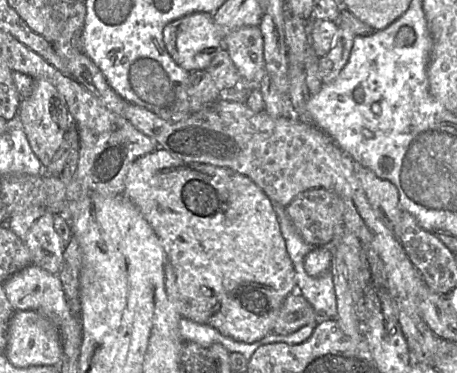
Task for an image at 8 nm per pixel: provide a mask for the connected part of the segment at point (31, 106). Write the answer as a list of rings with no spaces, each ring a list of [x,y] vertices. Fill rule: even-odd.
[[[35,79],[31,94],[20,100],[17,115],[22,122],[33,152],[39,158],[43,167],[48,166],[62,144],[65,132],[73,122],[66,101],[50,82]]]

